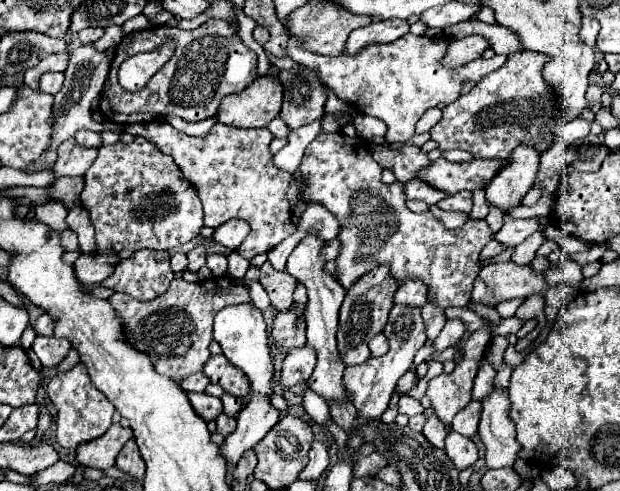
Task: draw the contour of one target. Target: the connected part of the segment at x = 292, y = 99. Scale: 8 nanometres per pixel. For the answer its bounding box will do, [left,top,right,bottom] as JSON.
[279,66,327,130]

